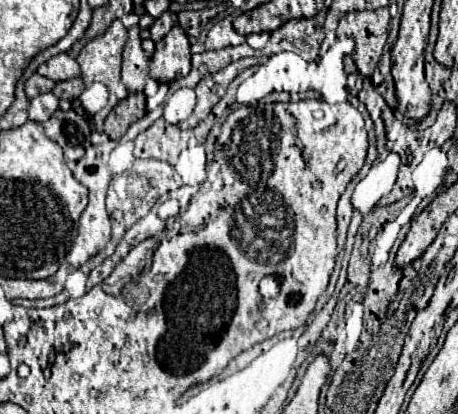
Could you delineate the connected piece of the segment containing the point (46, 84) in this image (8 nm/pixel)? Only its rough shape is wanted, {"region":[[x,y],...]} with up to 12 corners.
{"region":[[35,73],[29,77],[25,91],[33,99],[51,91],[55,81]]}

